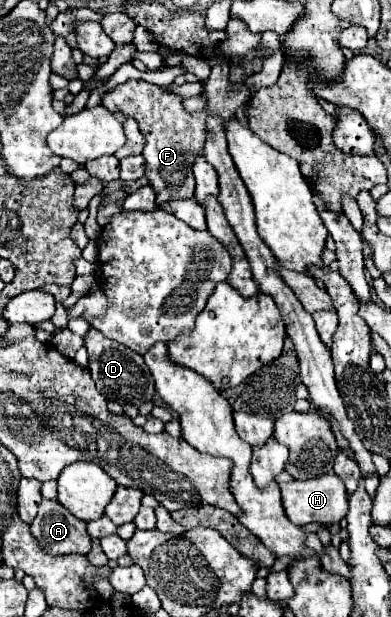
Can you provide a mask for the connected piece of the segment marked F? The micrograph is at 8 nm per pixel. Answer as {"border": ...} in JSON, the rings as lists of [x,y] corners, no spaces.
{"border":[[[127,80],[113,90],[109,90],[109,98],[101,98],[101,106],[109,112],[121,112],[137,120],[141,134],[147,138],[143,156],[147,160],[145,176],[149,184],[157,192],[157,204],[177,200],[177,198],[193,198],[195,178],[191,174],[191,162],[195,154],[203,156],[203,142],[207,138],[207,114],[203,110],[187,112],[183,108],[183,100],[171,92],[171,88],[155,86],[145,80]]]}

